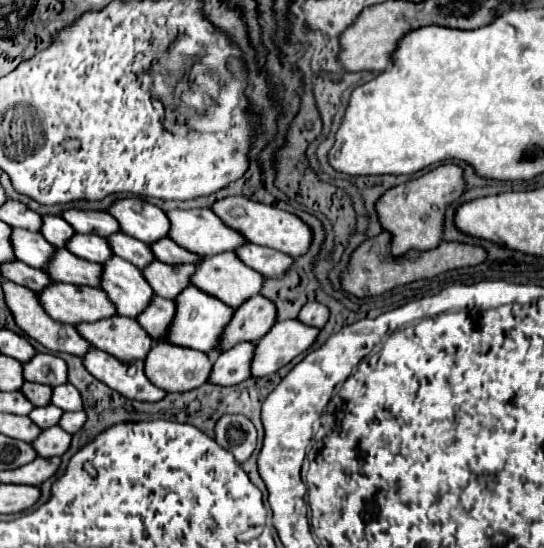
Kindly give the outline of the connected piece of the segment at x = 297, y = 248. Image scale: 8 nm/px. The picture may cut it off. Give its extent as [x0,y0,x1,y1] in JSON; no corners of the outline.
[213,196,313,258]

